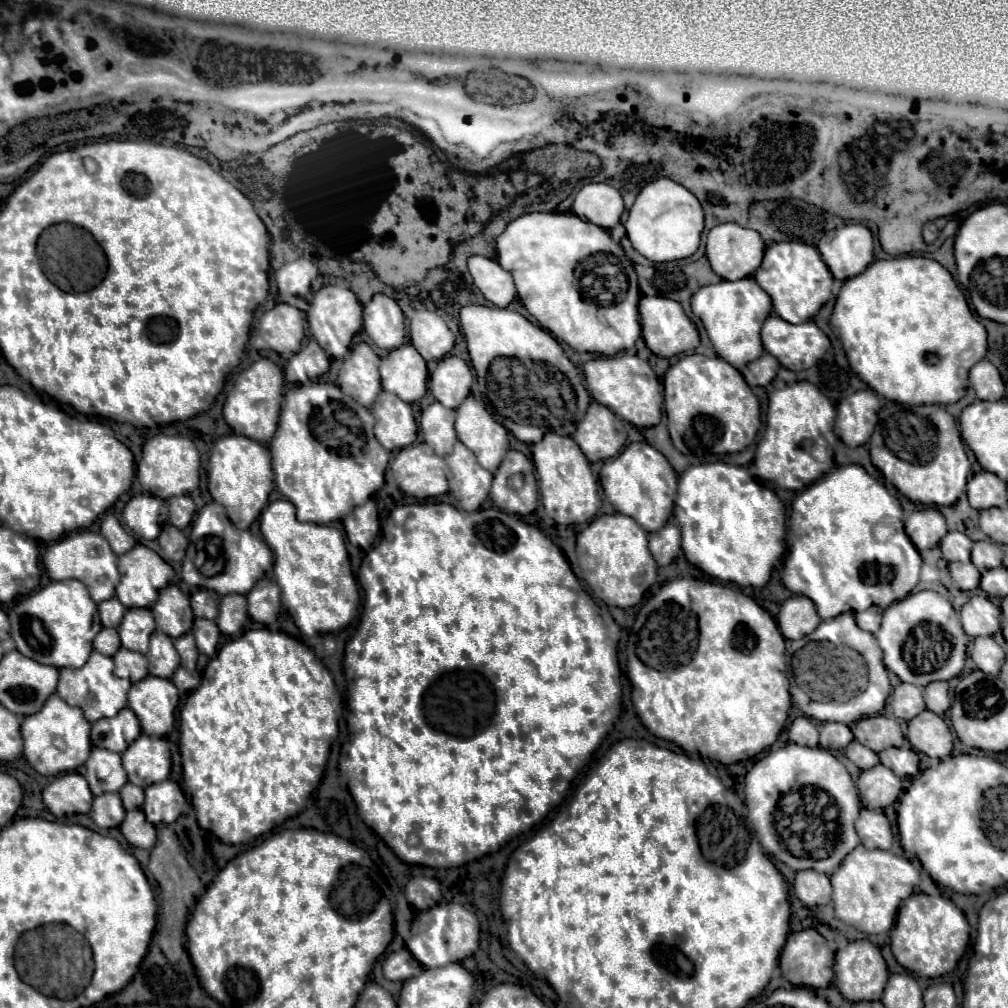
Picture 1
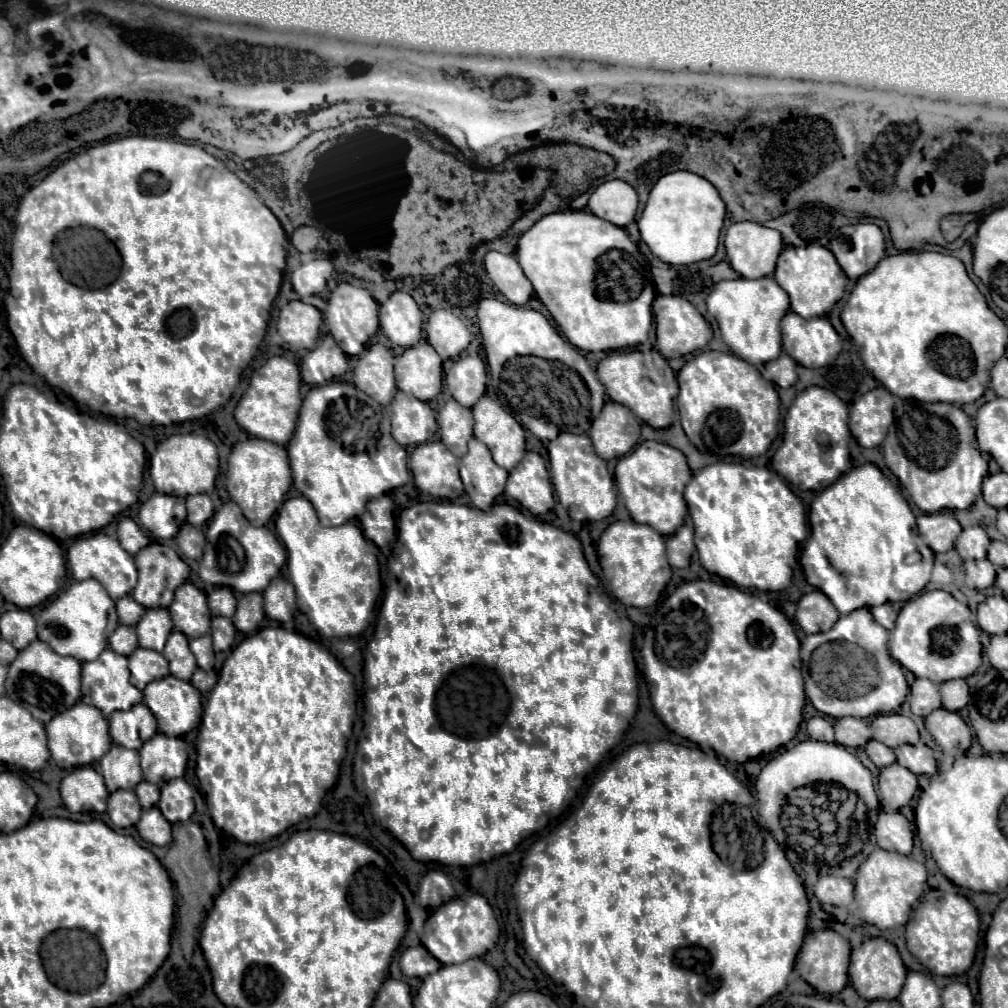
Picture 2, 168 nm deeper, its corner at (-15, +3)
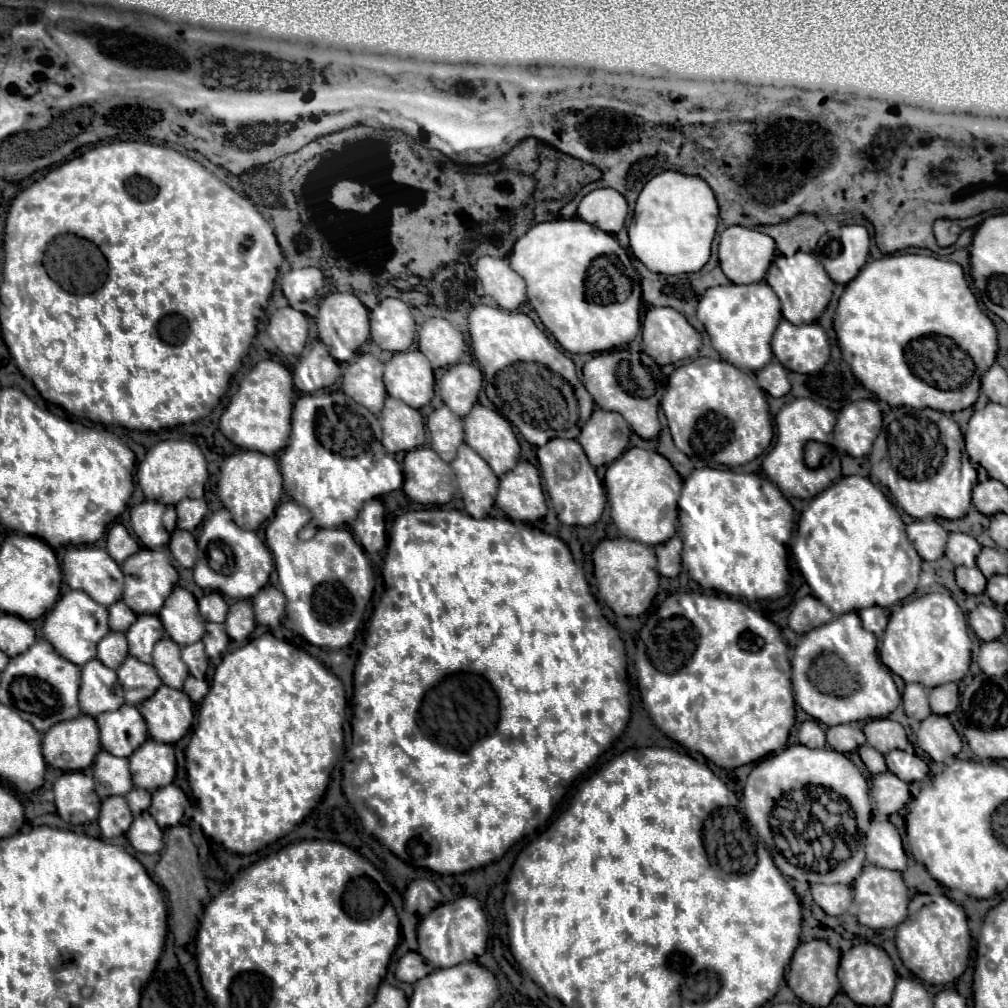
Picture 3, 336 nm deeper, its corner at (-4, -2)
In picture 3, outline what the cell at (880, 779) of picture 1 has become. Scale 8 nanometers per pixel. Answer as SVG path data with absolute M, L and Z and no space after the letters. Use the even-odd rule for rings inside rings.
M886 771L880 775L874 775L872 781L872 797L876 801L876 807L882 815L898 813L910 799L908 783L898 779L894 773Z

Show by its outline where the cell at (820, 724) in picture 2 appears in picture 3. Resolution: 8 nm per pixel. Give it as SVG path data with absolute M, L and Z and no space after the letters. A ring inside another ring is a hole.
M804 721L798 737L806 747L826 747L826 733L818 721Z

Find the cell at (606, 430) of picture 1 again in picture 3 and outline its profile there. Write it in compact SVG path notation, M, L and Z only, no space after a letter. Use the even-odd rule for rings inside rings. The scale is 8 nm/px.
M594 409L592 417L584 425L578 443L582 445L588 461L594 467L612 463L618 459L630 441L630 425L618 413Z

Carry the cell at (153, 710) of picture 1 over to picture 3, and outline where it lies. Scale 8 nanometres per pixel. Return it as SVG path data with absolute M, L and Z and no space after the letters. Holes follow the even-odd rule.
M162 685L154 697L140 703L138 709L146 719L150 737L160 743L178 743L194 721L190 697L166 685Z

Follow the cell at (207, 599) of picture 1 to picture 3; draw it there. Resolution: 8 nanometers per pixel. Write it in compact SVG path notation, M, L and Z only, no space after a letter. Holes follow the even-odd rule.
M216 591L204 595L200 601L200 613L204 615L206 621L216 621L216 623L222 623L226 619L226 613L228 613L228 603L224 601L224 597Z

